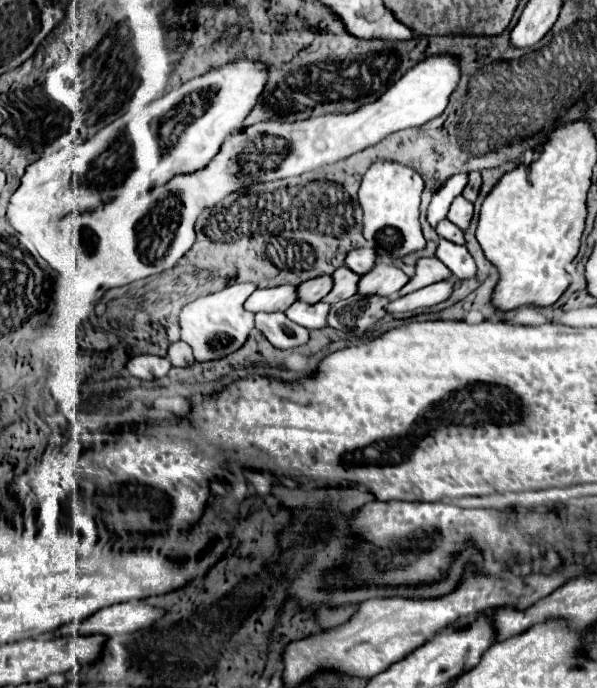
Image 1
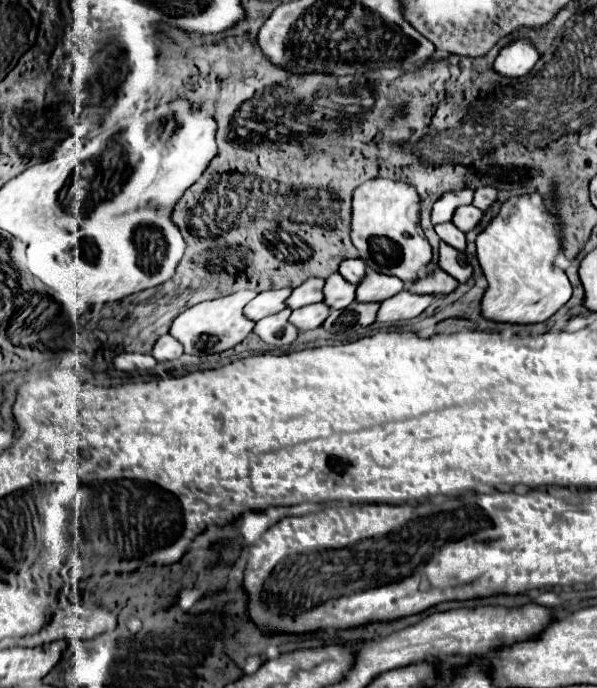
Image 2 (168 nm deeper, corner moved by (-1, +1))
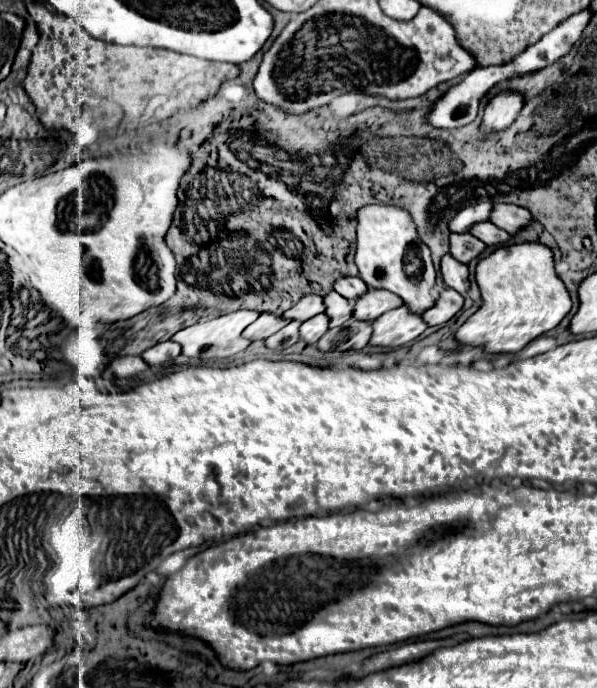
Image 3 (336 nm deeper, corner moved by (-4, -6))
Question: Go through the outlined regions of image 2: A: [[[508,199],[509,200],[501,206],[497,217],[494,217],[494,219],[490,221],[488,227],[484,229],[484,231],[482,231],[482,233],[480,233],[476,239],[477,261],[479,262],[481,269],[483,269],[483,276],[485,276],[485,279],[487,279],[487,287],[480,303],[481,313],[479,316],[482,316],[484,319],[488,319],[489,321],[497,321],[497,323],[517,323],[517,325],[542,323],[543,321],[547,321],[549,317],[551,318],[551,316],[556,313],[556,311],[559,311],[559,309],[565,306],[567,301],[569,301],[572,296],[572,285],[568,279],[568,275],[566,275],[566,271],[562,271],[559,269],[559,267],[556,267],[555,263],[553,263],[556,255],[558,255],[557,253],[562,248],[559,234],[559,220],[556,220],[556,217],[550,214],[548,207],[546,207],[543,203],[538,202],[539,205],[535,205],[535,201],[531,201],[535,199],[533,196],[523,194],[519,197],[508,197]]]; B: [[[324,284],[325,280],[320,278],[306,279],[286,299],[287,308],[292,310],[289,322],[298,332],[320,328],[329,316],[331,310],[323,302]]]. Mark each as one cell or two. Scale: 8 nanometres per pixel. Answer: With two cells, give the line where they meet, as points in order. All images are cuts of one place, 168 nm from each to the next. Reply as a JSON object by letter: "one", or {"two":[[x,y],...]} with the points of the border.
{"A":"one","B":{"two":[[322,302],[312,302],[292,310]]}}

